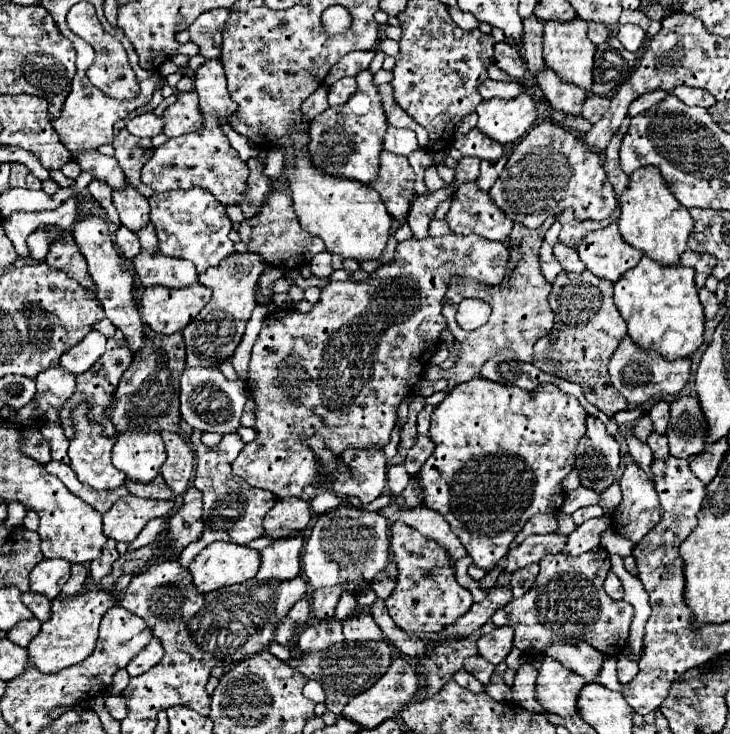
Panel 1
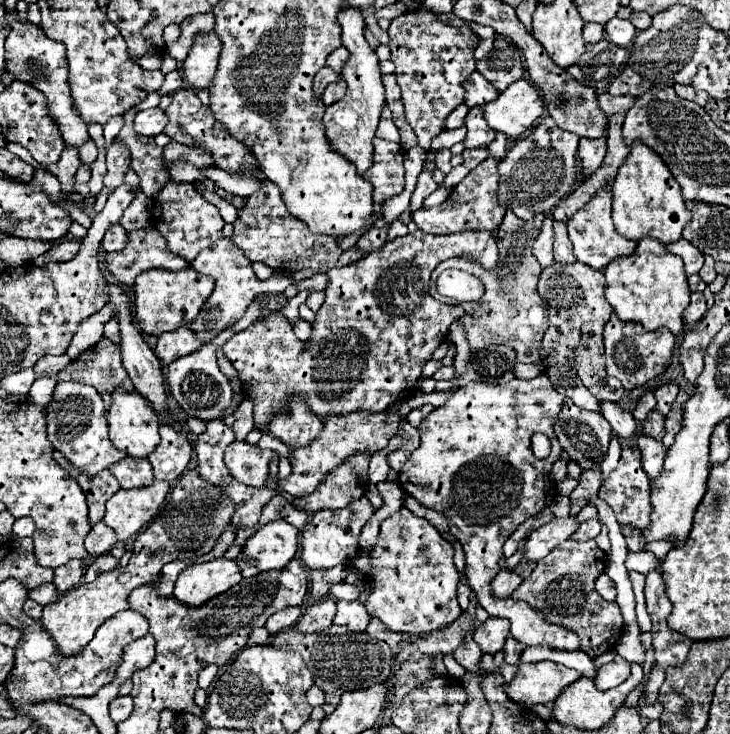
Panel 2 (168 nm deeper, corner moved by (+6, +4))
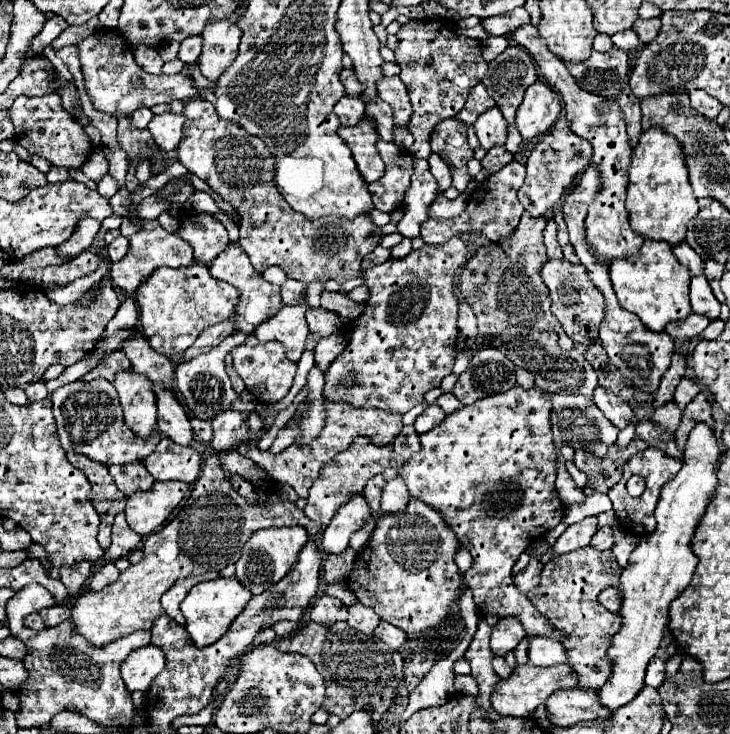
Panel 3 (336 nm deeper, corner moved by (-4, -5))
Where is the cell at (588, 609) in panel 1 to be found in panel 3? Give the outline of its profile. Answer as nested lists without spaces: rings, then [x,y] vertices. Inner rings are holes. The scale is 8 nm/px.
[[[585,546],[549,560],[543,568],[539,586],[527,594],[533,606],[549,620],[549,624],[565,634],[563,646],[569,658],[577,656],[577,666],[571,668],[577,674],[579,686],[583,688],[597,690],[611,674],[607,662],[607,648],[611,646],[613,634],[621,628],[621,616],[607,612],[597,602],[597,596],[601,590],[615,586],[621,572],[623,568],[617,564],[611,550],[601,552],[593,546]]]

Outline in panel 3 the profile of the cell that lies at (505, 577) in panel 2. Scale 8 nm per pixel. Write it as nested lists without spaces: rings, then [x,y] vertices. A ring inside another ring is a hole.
[[[531,558],[531,562],[527,564],[527,568],[515,576],[515,586],[517,586],[521,592],[529,592],[529,590],[537,588],[541,570],[543,570],[541,560],[539,560],[539,558]]]

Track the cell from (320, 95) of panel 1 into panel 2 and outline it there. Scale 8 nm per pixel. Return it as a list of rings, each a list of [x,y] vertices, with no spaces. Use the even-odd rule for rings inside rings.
[[[323,67],[323,69],[315,75],[315,81],[313,81],[313,93],[317,93],[317,97],[321,97],[321,95],[323,95],[323,89],[325,89],[329,83],[339,81],[339,79],[341,79],[339,73],[335,73],[335,71],[329,69],[329,67]]]

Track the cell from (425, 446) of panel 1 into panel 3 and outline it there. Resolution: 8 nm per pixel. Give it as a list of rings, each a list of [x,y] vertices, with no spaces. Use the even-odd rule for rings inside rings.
[[[403,426],[403,434],[399,434],[399,438],[395,438],[395,442],[391,442],[391,446],[375,446],[371,442],[371,438],[367,436],[359,436],[355,438],[355,442],[343,450],[341,454],[337,454],[333,458],[333,462],[323,464],[323,470],[317,478],[317,482],[309,488],[309,498],[307,498],[307,506],[305,506],[305,514],[319,522],[321,528],[327,528],[327,524],[331,522],[333,514],[339,510],[339,506],[343,502],[348,502],[353,492],[361,494],[363,486],[369,478],[383,474],[385,468],[401,468],[409,456],[413,452],[417,452],[421,448],[419,444],[419,434],[415,432],[413,426]]]

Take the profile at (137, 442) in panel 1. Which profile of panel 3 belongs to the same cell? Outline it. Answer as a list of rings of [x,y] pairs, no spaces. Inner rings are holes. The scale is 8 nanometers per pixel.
[[[133,370],[115,374],[115,388],[119,392],[125,424],[141,438],[157,430],[155,394],[151,394],[151,380]]]

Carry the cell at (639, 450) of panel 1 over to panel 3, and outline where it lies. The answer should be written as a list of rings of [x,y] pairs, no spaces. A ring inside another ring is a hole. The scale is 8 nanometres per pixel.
[[[597,386],[597,388],[595,388],[593,402],[597,404],[597,408],[599,408],[619,430],[623,430],[623,428],[629,424],[631,416],[633,416],[631,406],[629,406],[623,398],[611,394],[611,390],[607,390],[607,388],[603,388],[603,386]]]

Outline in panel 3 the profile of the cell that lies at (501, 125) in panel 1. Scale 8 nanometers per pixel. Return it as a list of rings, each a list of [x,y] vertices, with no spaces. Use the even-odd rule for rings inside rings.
[[[537,80],[525,92],[523,104],[517,108],[517,130],[523,140],[543,136],[557,120],[561,112],[559,94],[545,82]]]

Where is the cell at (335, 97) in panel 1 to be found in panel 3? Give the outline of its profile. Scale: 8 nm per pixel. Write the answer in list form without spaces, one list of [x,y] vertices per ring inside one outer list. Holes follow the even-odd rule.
[[[343,96],[335,104],[335,114],[341,120],[341,126],[357,126],[365,118],[365,104],[355,96]]]

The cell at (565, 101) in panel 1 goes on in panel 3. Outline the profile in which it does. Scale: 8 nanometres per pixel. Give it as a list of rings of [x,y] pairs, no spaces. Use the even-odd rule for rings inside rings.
[[[531,24],[521,26],[519,30],[515,30],[509,40],[517,42],[519,46],[527,48],[529,54],[535,58],[537,62],[537,70],[539,76],[543,76],[543,80],[555,90],[559,92],[563,104],[565,104],[565,118],[571,126],[571,130],[589,140],[593,146],[593,158],[591,164],[595,164],[601,172],[601,188],[595,194],[589,214],[585,218],[585,228],[587,228],[587,240],[593,246],[595,254],[607,262],[611,262],[613,258],[629,258],[633,254],[639,252],[639,246],[643,244],[643,238],[639,234],[635,234],[635,230],[631,230],[629,224],[629,214],[625,208],[625,196],[627,196],[627,166],[631,162],[631,146],[629,146],[629,138],[627,138],[627,126],[623,122],[623,112],[619,110],[619,104],[615,100],[603,98],[603,96],[595,96],[585,92],[583,88],[577,86],[575,78],[569,74],[569,70],[565,68],[563,60],[559,60],[543,42],[543,38],[539,36],[537,28]]]

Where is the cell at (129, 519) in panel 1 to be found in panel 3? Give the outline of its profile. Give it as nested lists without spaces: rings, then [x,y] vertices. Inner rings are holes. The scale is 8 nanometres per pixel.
[[[155,482],[149,490],[137,490],[127,496],[125,516],[129,526],[147,536],[155,532],[175,510],[175,506],[189,492],[189,484],[185,482]]]

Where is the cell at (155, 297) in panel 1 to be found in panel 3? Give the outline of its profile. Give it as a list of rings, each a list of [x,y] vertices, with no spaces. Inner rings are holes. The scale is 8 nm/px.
[[[193,262],[193,266],[181,268],[163,266],[155,270],[151,278],[143,280],[135,292],[143,334],[149,340],[149,346],[163,356],[185,352],[205,328],[227,320],[237,302],[239,290],[223,280],[211,278],[209,268],[203,262]]]

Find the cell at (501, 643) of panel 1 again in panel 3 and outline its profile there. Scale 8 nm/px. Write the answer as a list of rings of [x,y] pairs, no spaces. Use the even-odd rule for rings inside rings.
[[[499,618],[491,634],[491,650],[497,656],[505,656],[525,638],[523,624],[517,618]]]

